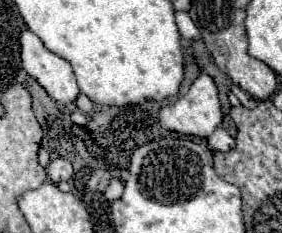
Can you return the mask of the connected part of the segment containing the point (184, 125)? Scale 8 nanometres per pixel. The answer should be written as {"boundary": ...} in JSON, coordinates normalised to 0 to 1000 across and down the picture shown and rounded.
{"boundary":[[[706,318],[670,395],[613,446],[592,446],[564,481],[564,532],[585,558],[613,558],[663,584],[734,592],[770,541],[784,541],[791,489],[770,412],[770,369],[734,318]]]}

